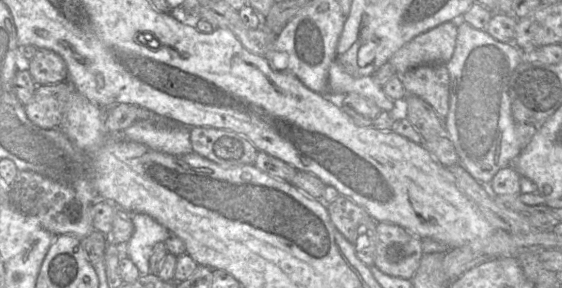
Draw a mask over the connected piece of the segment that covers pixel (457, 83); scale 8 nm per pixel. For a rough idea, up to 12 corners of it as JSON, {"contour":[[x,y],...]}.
{"contour":[[462,19],[446,63],[445,135],[489,186],[523,150],[523,50]]}

